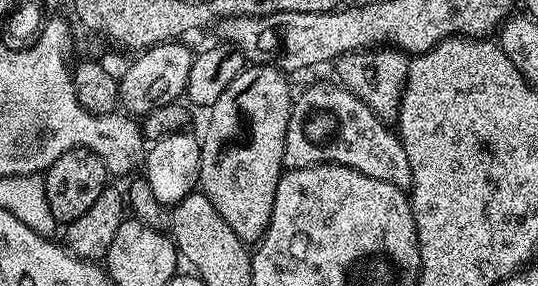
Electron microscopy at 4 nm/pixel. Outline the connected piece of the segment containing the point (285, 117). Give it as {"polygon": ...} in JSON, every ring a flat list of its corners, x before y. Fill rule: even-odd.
{"polygon":[[244,66,242,73,229,81,229,89,225,89,225,93,221,93,221,97,217,97,209,109,208,115,211,116,207,119,207,128,201,134,198,186,203,195,213,201,213,209,225,217,229,229,233,229,233,233,237,233,237,237,241,237,248,245,258,243,269,225,269,217,273,213,273,197,285,170,283,154,293,102,290,86,292,84,288,76,277,67]]}

